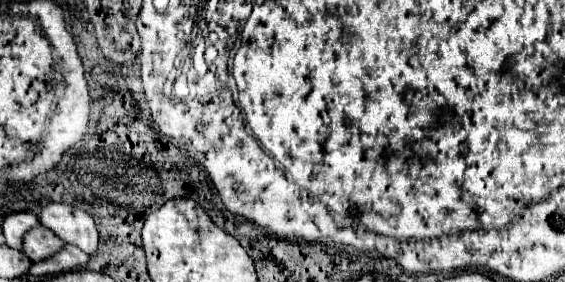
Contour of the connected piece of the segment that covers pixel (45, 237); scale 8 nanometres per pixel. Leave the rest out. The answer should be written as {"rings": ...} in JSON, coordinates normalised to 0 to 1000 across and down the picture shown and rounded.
{"rings":[[[60,805],[42,833],[42,897],[64,933],[74,918],[85,918],[88,904],[99,904],[117,862],[103,848],[88,812],[81,805]]]}

